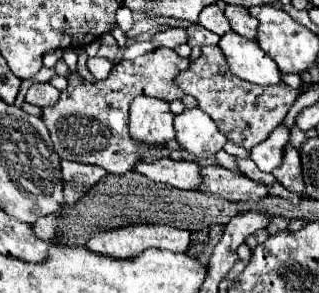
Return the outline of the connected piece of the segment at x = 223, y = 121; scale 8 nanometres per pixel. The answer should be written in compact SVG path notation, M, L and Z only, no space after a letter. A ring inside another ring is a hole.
M202 46L200 58L192 60L190 68L184 70L176 82L186 94L190 94L198 100L198 106L206 114L210 114L216 120L220 132L226 138L234 140L236 144L244 146L246 150L252 150L256 144L260 144L262 140L266 140L270 136L270 132L284 120L290 106L302 92L302 90L294 90L286 84L258 86L258 84L250 84L246 80L238 80L238 76L234 76L230 72L226 58L222 56L222 50L218 46Z

